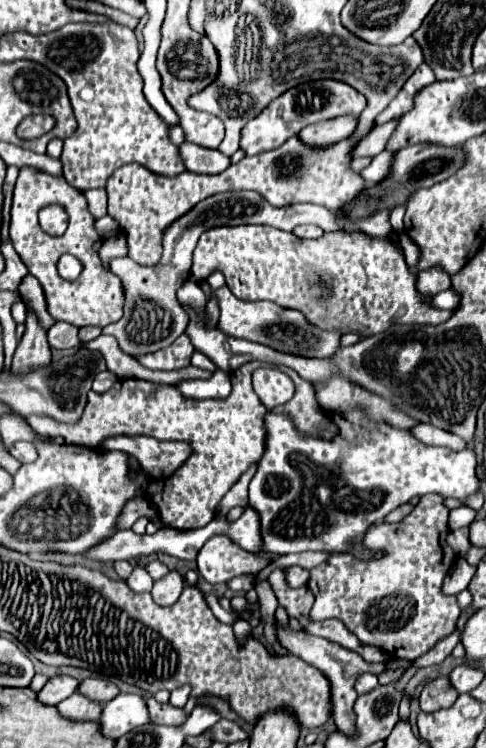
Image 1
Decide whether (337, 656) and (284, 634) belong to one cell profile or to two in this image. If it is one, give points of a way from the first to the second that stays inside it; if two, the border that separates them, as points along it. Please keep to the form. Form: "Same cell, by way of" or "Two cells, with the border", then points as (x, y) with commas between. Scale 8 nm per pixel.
Same cell, by way of (329, 649)

